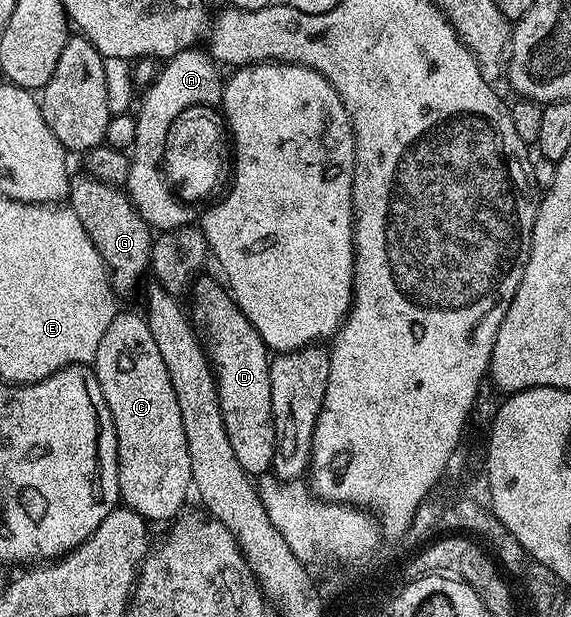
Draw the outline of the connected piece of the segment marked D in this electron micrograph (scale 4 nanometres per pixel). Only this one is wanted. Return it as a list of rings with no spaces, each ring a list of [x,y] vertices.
[[[200,278],[194,286],[191,319],[203,336],[203,345],[213,368],[213,378],[217,380],[217,396],[223,413],[223,425],[231,441],[231,449],[235,449],[235,458],[239,460],[242,469],[249,476],[256,477],[266,474],[272,468],[273,455],[277,451],[275,429],[271,417],[271,377],[269,376],[271,352],[266,347],[263,337],[259,337],[255,325],[251,325],[251,321],[247,321],[247,317],[239,310],[237,302],[228,290],[218,280],[217,284],[215,280],[205,278]]]

